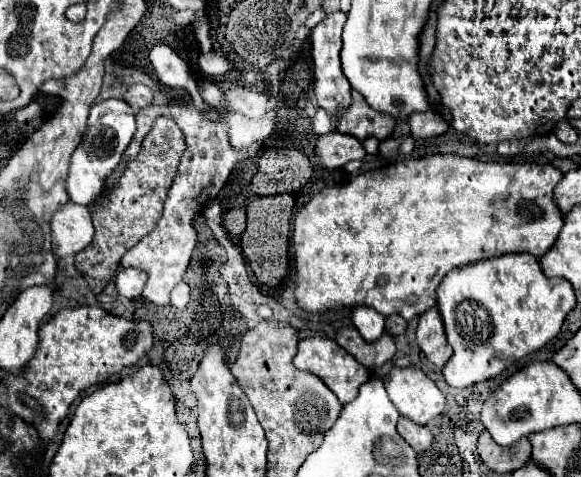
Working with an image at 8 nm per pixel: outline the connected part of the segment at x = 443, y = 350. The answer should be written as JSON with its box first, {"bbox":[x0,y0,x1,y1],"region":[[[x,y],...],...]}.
{"bbox":[417,308,451,368],"region":[[[431,308],[419,318],[417,324],[417,344],[425,352],[425,356],[439,368],[445,366],[445,362],[451,358],[451,348],[445,336],[443,320],[437,312],[437,308]]]}

